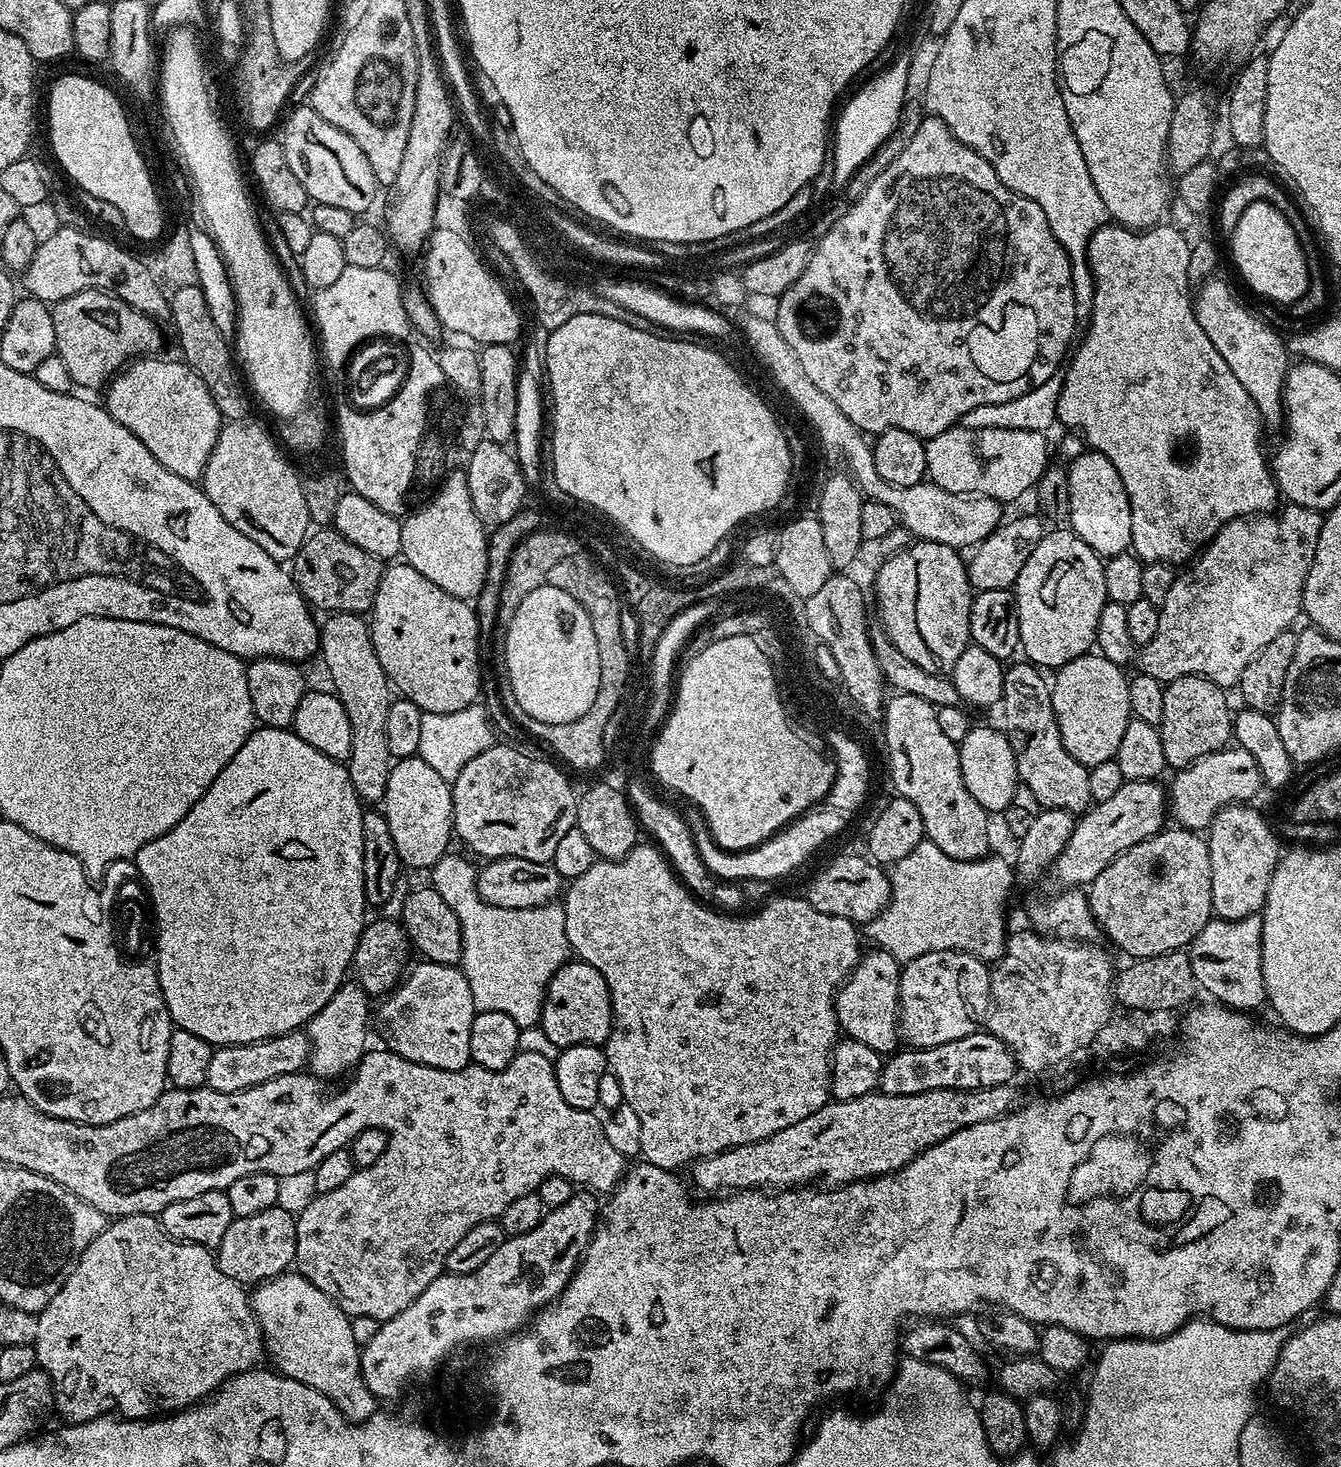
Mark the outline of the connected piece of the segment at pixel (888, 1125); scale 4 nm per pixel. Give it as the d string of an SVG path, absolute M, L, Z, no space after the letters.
M1012 1084L1002 1086L990 1086L989 1088L975 1088L974 1090L930 1090L926 1094L906 1094L905 1096L888 1096L879 1090L871 1092L862 1098L850 1098L849 1100L833 1099L824 1104L822 1110L814 1110L810 1118L802 1118L802 1122L794 1122L794 1126L786 1126L786 1130L778 1130L778 1134L770 1134L770 1138L762 1138L758 1142L750 1142L746 1146L734 1146L725 1152L719 1152L713 1156L703 1156L700 1160L691 1165L692 1180L701 1188L704 1194L724 1194L729 1190L795 1190L801 1186L811 1185L812 1180L821 1180L824 1186L843 1186L846 1184L856 1184L859 1180L872 1180L875 1176L891 1176L900 1168L907 1166L918 1153L924 1152L930 1146L950 1138L963 1128L974 1126L978 1122L993 1120L999 1116L1007 1116L1009 1112L1017 1107L1015 1087Z

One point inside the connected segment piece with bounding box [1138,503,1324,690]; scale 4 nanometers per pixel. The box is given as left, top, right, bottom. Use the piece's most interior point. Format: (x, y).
(1247, 586)

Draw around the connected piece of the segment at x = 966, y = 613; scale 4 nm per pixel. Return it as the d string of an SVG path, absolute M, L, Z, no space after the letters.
M916 540L900 552L894 553L876 572L874 593L876 604L880 607L882 630L888 640L914 662L914 666L922 666L927 672L951 673L954 662L962 655L970 643L970 606L974 589L968 580L968 569L965 561L960 561L961 553L955 548L930 542Z

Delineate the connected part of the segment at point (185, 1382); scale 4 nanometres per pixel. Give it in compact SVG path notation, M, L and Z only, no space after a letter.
M152 1214L113 1219L108 1227L102 1230L102 1234L98 1234L98 1238L94 1238L90 1246L86 1246L82 1258L74 1266L70 1278L66 1278L62 1290L58 1290L58 1294L54 1294L54 1298L50 1298L48 1305L38 1313L37 1324L38 1336L34 1345L36 1363L39 1371L52 1380L52 1387L56 1391L55 1411L58 1416L60 1412L61 1421L69 1424L90 1422L109 1414L119 1414L126 1420L147 1420L161 1414L175 1414L208 1399L230 1377L257 1367L264 1352L264 1338L260 1335L260 1324L256 1321L256 1315L252 1313L252 1302L245 1285L222 1274L215 1255L209 1249L201 1244L187 1244L185 1240L175 1240L173 1236L166 1234L159 1219Z

